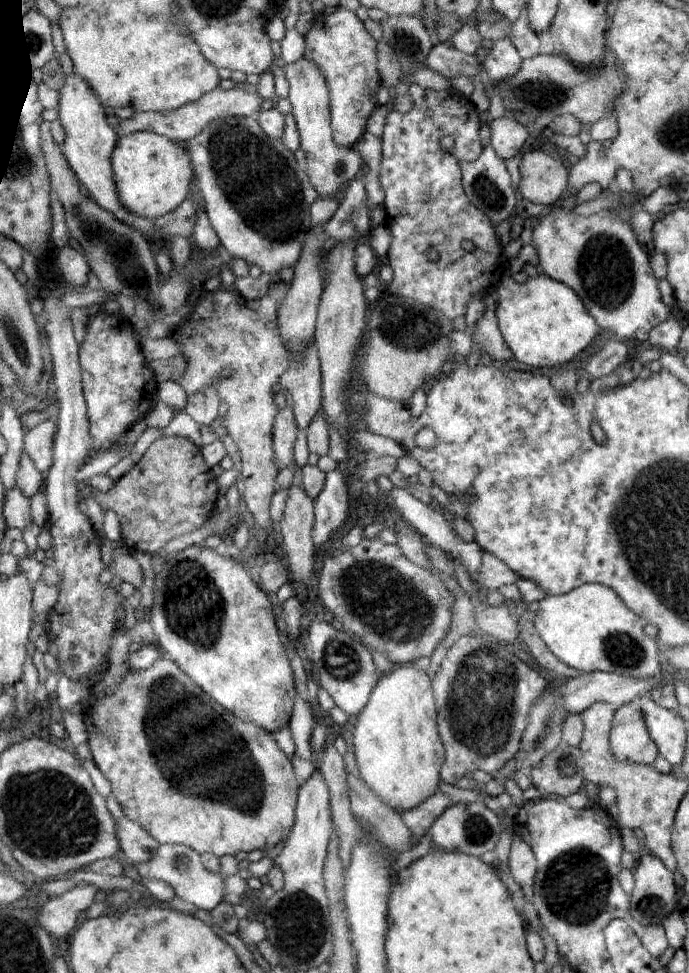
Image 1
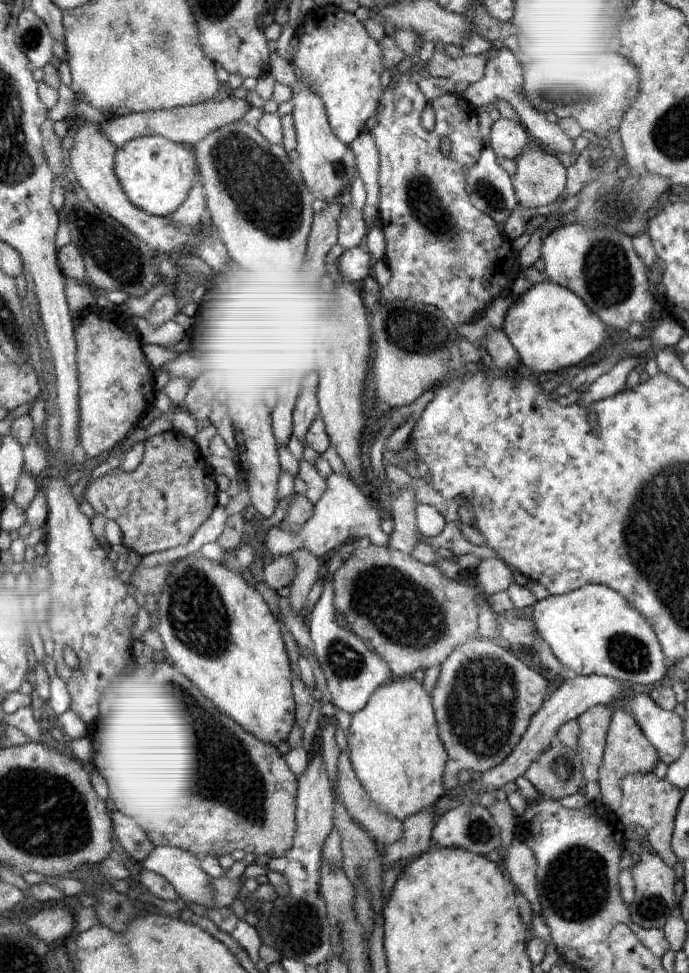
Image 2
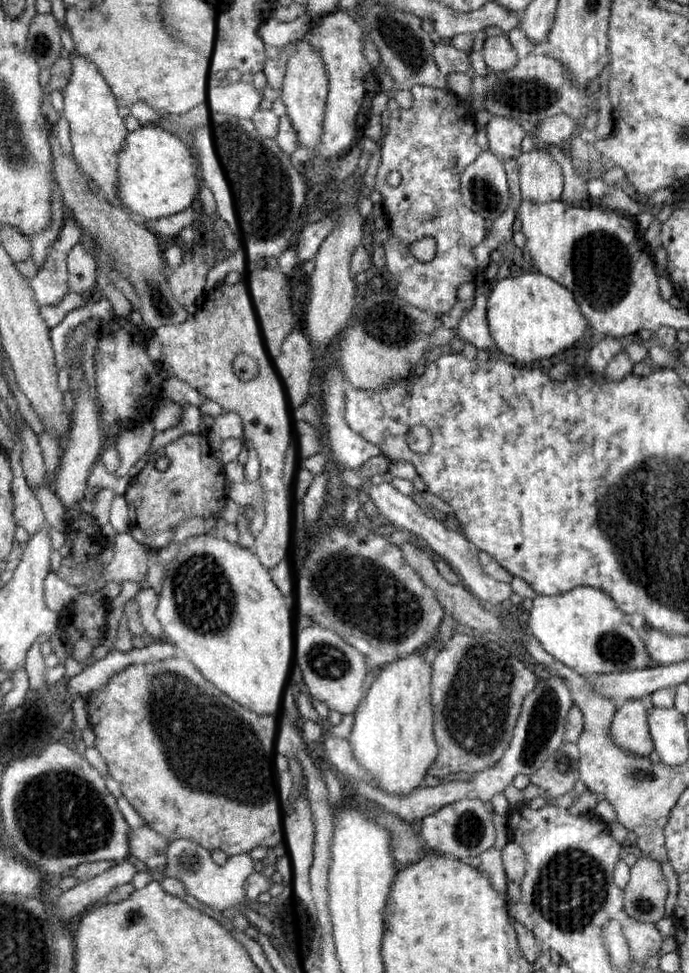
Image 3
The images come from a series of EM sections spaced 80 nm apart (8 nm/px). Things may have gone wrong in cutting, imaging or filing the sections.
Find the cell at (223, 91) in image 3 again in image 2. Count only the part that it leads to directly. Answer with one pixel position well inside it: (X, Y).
(188, 126)

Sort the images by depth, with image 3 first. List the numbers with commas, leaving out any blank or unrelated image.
3, 1, 2

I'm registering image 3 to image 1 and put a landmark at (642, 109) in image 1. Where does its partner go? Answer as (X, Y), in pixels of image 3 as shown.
(641, 109)

